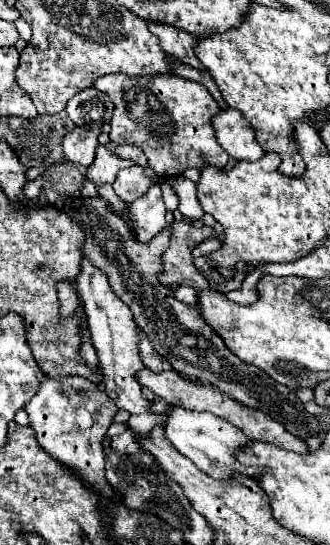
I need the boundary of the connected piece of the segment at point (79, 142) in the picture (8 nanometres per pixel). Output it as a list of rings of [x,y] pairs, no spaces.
[[[74,128],[62,138],[62,150],[66,160],[78,162],[82,166],[90,166],[96,156],[96,134],[86,128]]]

